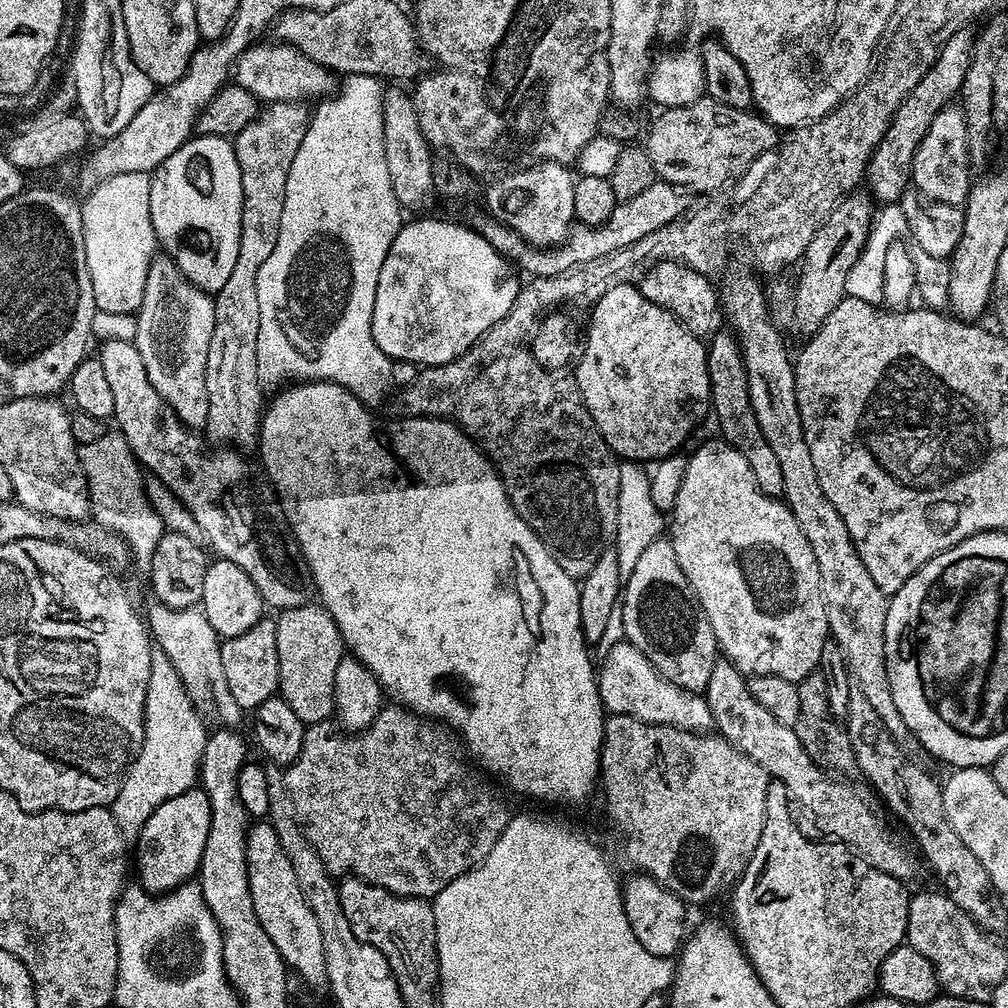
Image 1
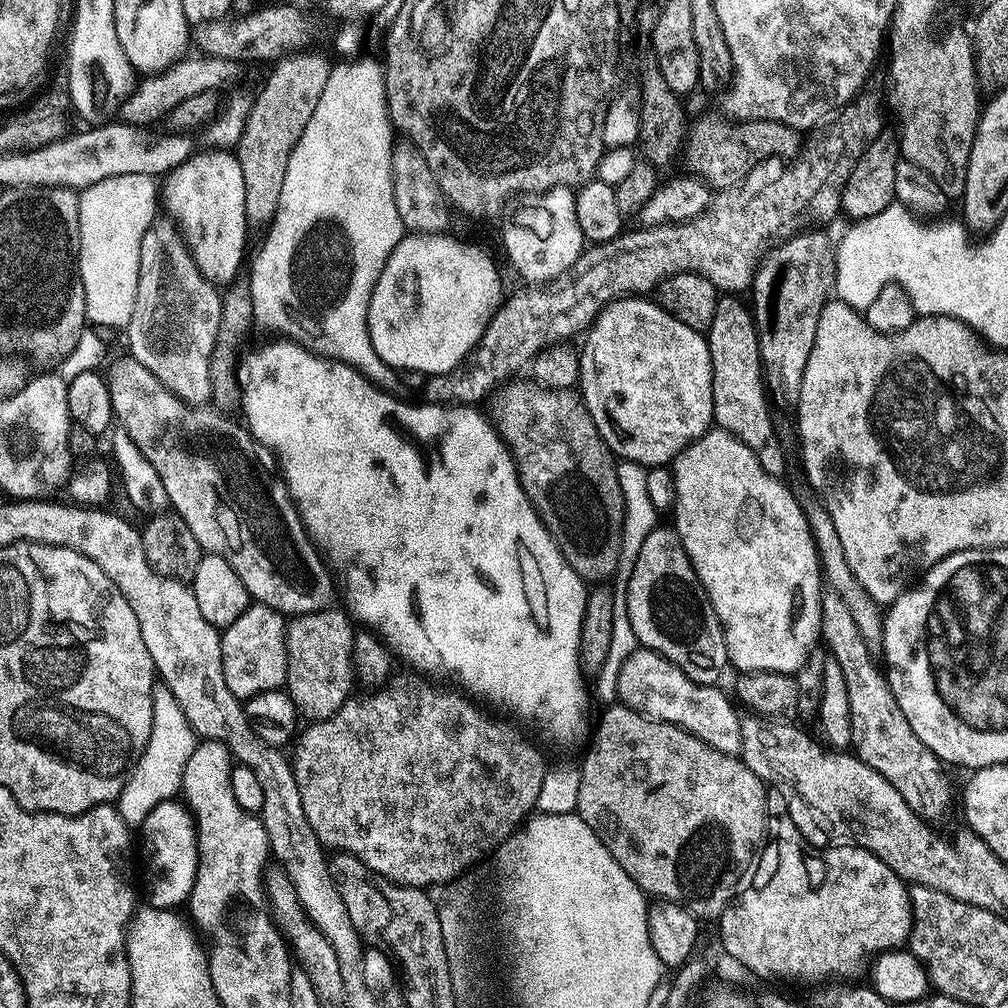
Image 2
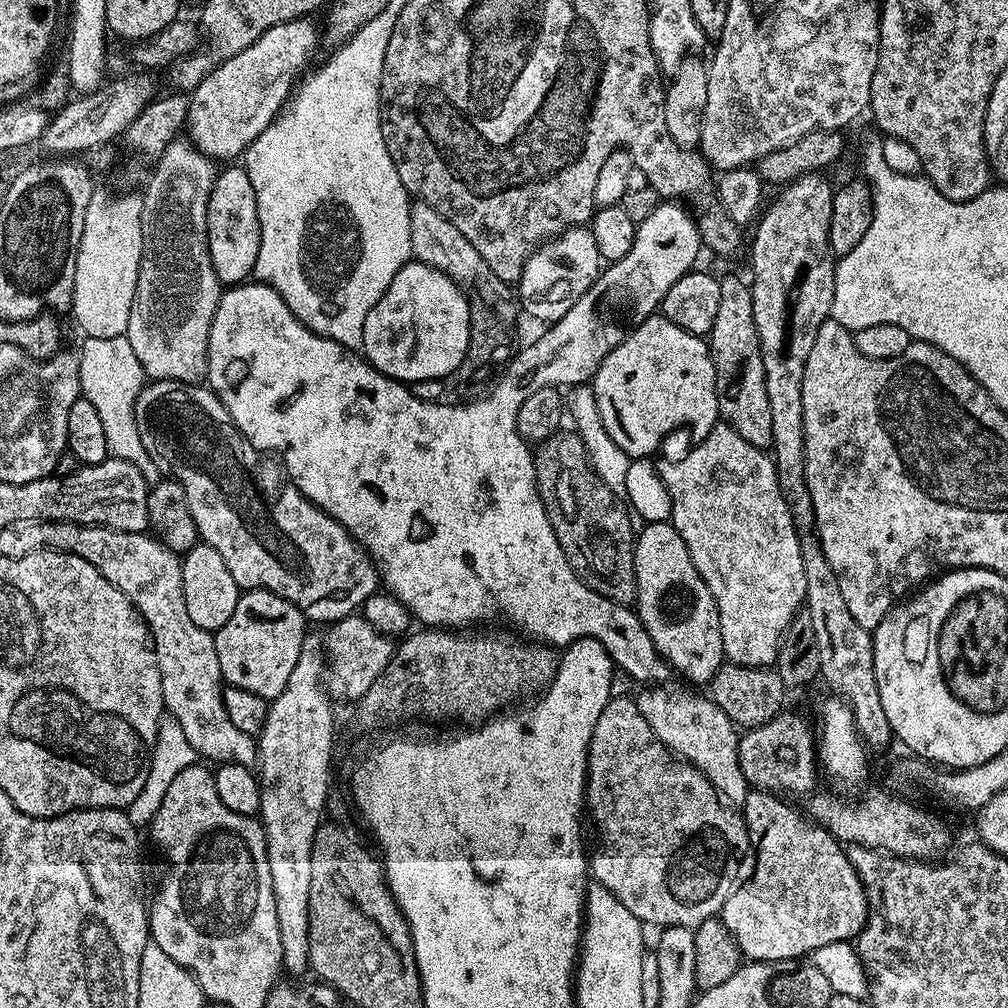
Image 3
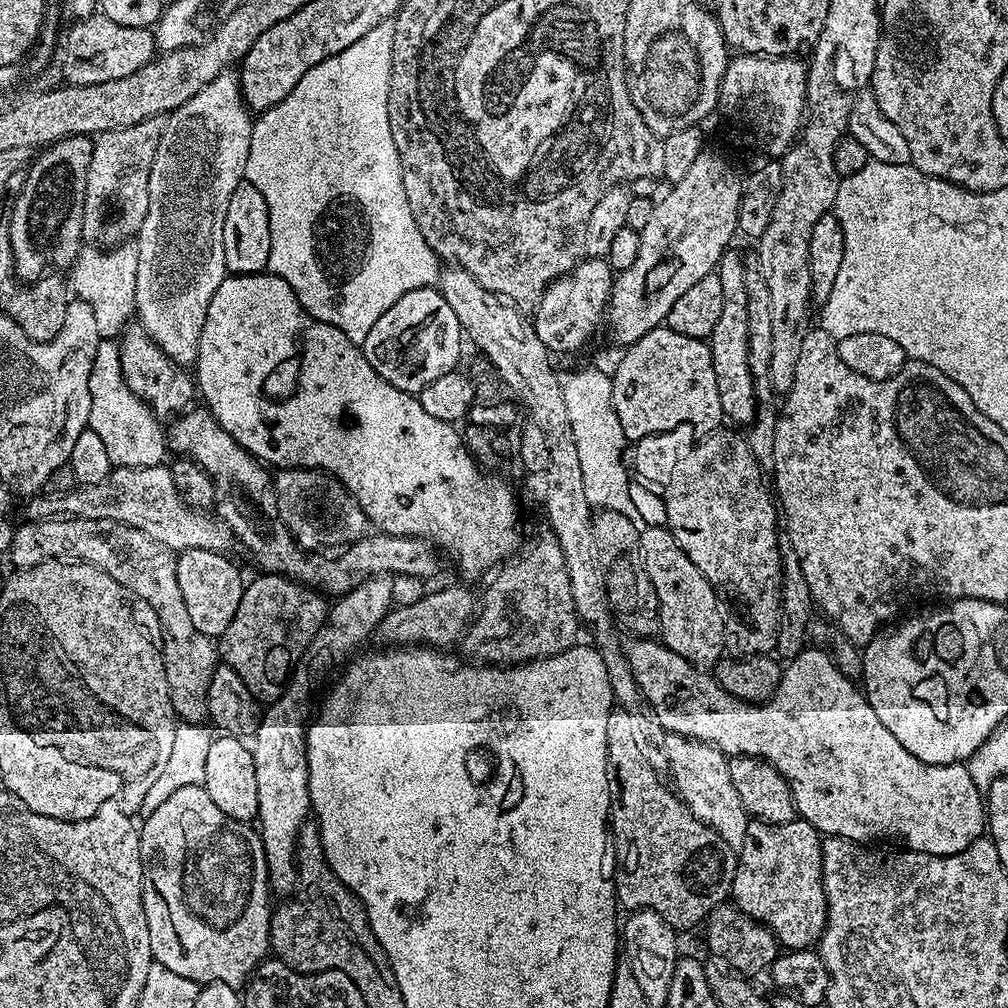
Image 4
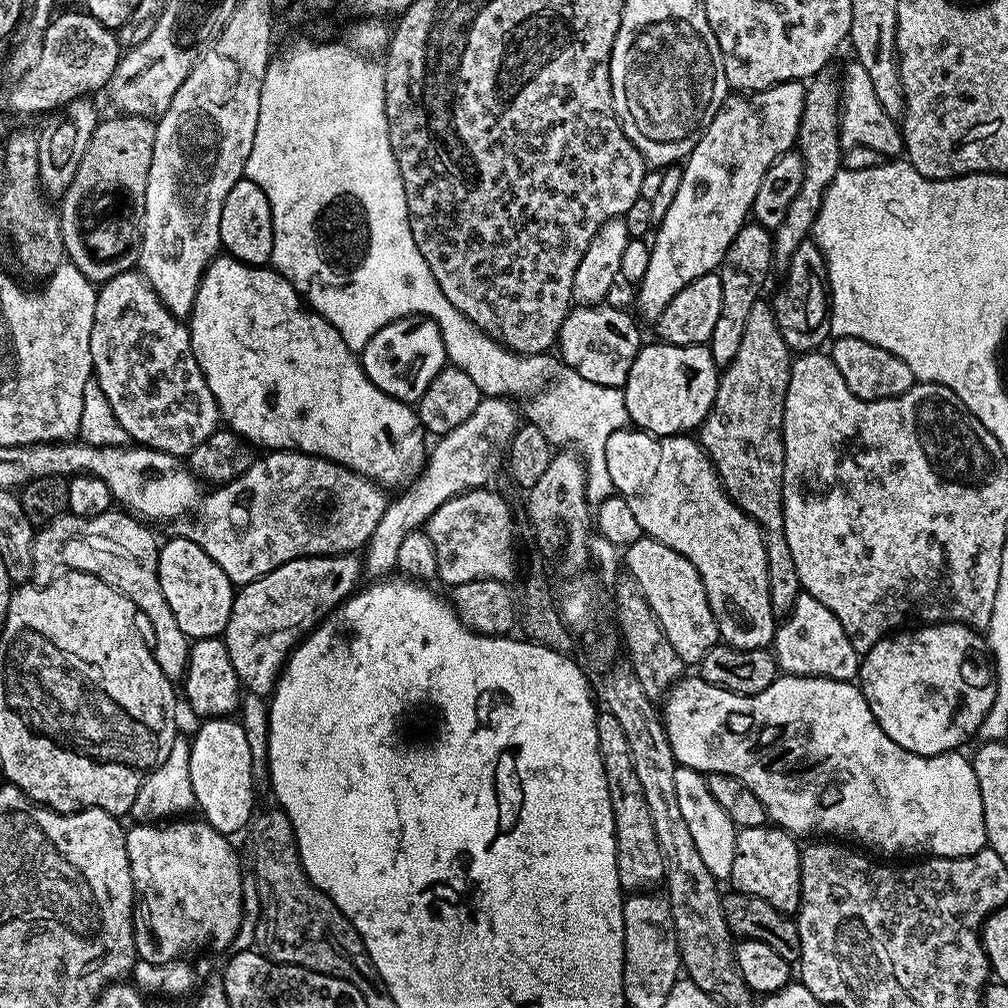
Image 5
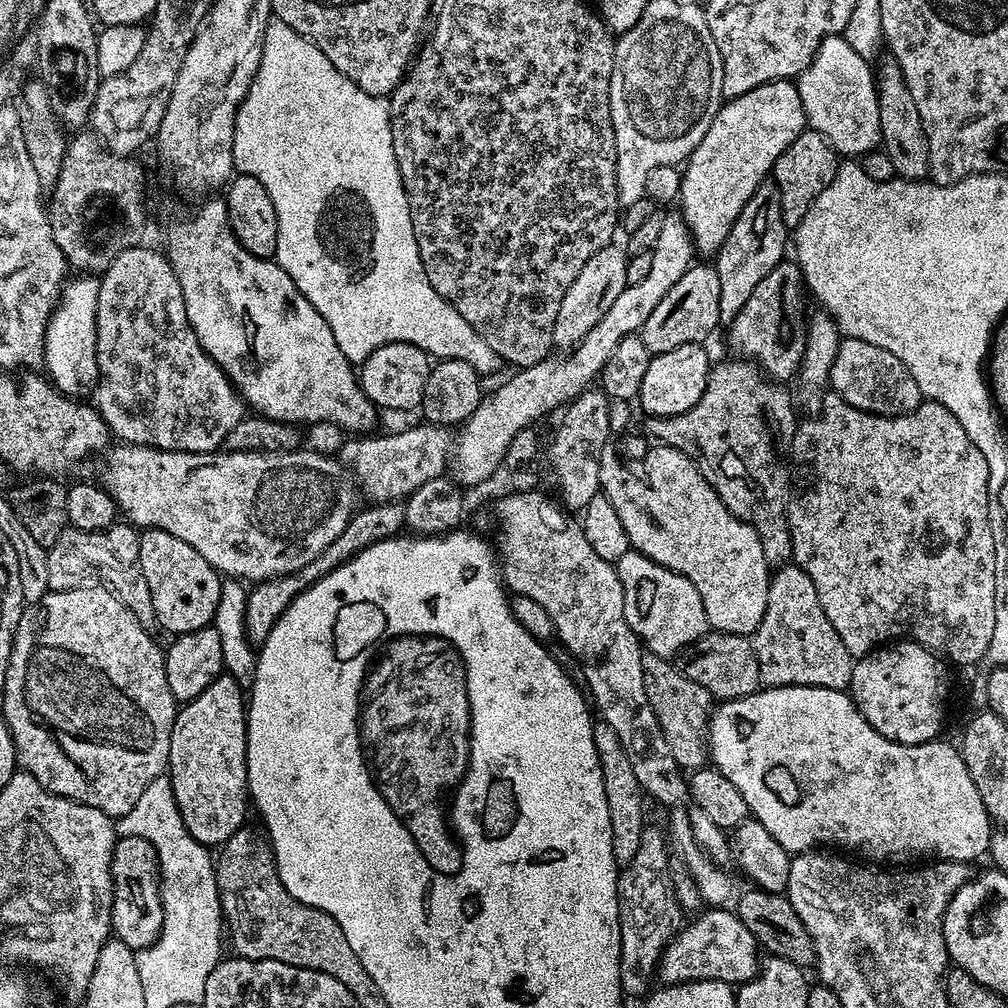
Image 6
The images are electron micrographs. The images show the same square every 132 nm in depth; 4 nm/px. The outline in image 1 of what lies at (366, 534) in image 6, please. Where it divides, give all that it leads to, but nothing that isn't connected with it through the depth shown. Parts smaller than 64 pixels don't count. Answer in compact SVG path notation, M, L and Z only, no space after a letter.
M272 618L259 620L246 634L229 636L220 645L222 674L226 674L226 686L234 702L242 710L255 710L266 698L277 695L280 687L278 670L278 638L276 621Z

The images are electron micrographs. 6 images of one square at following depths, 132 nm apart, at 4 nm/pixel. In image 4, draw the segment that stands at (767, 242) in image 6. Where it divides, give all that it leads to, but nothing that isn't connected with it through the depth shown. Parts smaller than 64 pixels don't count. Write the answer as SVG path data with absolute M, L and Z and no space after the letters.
M729 250L722 254L714 273L722 278L722 314L718 317L712 335L706 343L712 355L714 378L718 382L718 402L724 411L724 420L751 425L756 419L756 381L750 370L750 325L746 302L746 266L744 252Z

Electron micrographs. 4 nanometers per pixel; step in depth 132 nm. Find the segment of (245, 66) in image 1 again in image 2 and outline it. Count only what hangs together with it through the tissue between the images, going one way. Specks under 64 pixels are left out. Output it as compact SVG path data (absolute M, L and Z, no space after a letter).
M203 54L195 55L177 60L165 71L145 75L141 79L144 81L141 84L139 81L124 97L118 109L119 119L125 124L152 126L152 123L159 116L160 119L167 117L168 111L174 106L178 106L178 102L182 102L182 98L190 98L190 94L220 90L220 87L235 74L236 68L238 68L235 60L223 60L222 58L214 58Z

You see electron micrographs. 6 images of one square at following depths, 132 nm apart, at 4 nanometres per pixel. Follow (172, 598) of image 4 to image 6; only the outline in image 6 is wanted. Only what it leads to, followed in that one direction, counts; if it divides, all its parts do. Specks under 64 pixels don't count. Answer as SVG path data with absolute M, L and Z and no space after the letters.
M117 522L104 532L87 532L69 526L64 529L58 542L47 549L46 570L50 570L48 587L53 592L65 592L71 588L83 588L87 584L103 586L115 592L144 628L155 629L154 602L150 598L150 586L146 586L146 578L142 574L139 545L140 532L128 522Z

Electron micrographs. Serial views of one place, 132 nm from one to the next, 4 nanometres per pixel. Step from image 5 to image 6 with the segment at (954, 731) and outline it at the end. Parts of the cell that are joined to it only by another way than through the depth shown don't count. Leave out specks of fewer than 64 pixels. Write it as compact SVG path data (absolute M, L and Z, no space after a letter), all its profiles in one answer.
M892 642L883 650L873 650L866 658L853 663L850 695L874 730L899 744L923 744L925 740L934 740L941 735L940 715L944 712L944 699L948 696L948 672L943 666L946 666L945 661L921 644Z

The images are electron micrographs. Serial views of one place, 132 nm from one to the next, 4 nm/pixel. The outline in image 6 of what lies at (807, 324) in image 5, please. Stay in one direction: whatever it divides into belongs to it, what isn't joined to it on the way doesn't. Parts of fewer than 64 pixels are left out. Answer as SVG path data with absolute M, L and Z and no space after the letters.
M782 262L758 282L754 294L742 306L742 314L727 325L728 344L737 357L751 360L760 365L771 379L777 382L788 382L800 370L804 357L806 339L806 320L804 316L804 296L806 283L800 272L800 265L795 262Z

